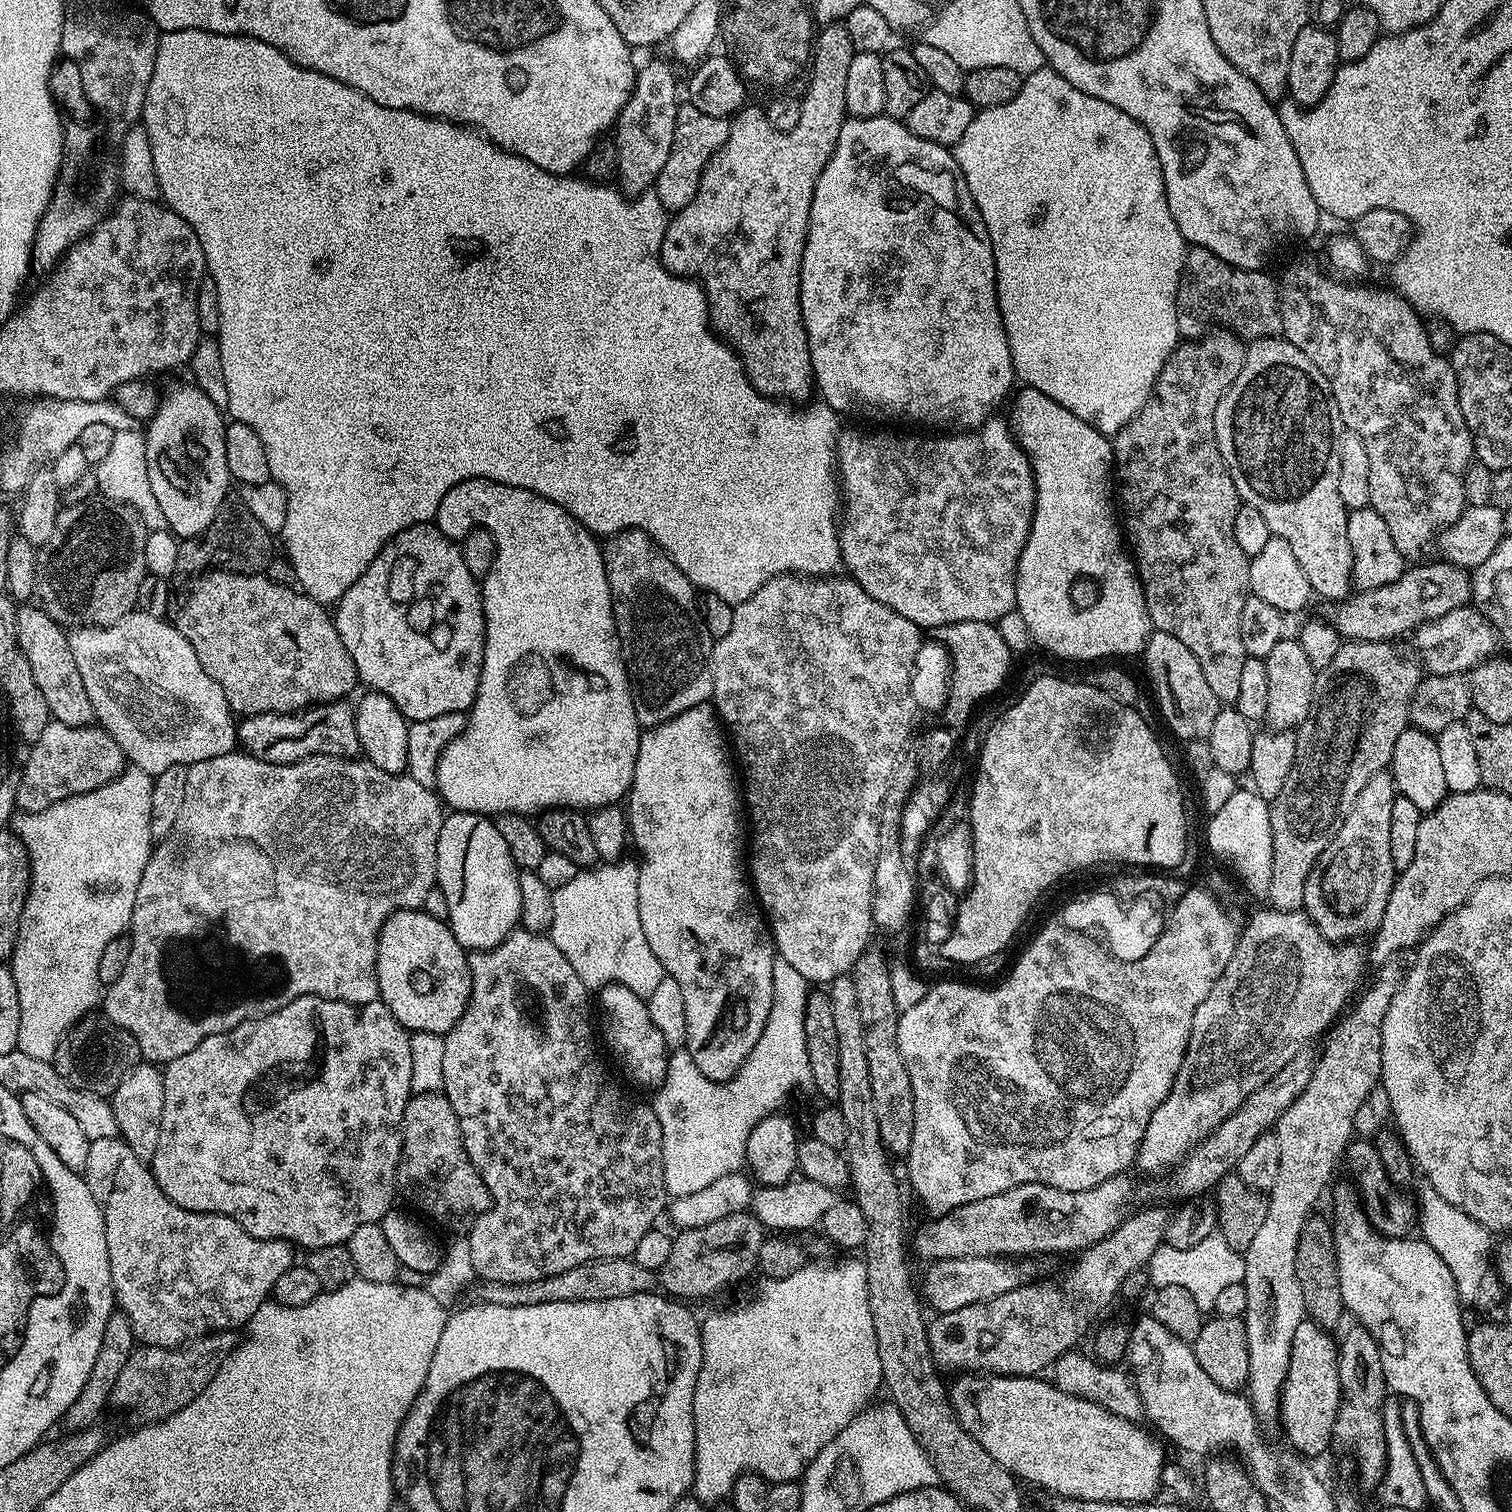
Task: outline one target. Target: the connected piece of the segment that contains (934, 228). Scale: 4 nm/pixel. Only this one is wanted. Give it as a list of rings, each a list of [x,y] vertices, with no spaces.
[[[887,114],[845,119],[838,134],[838,142],[834,146],[834,154],[826,162],[814,186],[800,267],[800,305],[810,346],[810,366],[815,391],[818,396],[820,392],[819,399],[837,414],[881,412],[884,416],[908,415],[920,424],[929,424],[932,427],[929,429],[964,434],[993,419],[995,412],[992,411],[1013,391],[1014,373],[1010,346],[1006,342],[1006,330],[998,306],[994,250],[990,234],[986,230],[986,222],[982,222],[982,214],[974,202],[974,194],[970,194],[970,186],[966,186],[966,178],[955,155],[943,144],[918,138],[908,129],[903,119]]]

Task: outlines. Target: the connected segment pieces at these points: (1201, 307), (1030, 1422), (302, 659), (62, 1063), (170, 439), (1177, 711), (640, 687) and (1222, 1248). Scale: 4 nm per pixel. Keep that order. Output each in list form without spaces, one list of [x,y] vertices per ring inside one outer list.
[[[1195,246],[1187,249],[1184,257],[1184,272],[1180,275],[1180,285],[1176,291],[1176,313],[1178,314],[1178,330],[1181,337],[1185,341],[1199,340],[1201,336],[1209,331],[1212,316],[1208,311],[1211,308],[1219,306],[1223,300],[1232,300],[1236,296],[1236,292],[1248,292],[1252,288],[1251,271],[1243,268],[1235,268],[1226,262],[1222,262],[1222,258],[1218,258],[1218,254],[1210,254],[1210,250],[1205,248],[1198,248]]]
[[[960,1374],[953,1380],[956,1381],[947,1389],[948,1401],[962,1430],[1017,1481],[1037,1484],[1053,1492],[1053,1497],[1066,1500],[1143,1504],[1157,1499],[1156,1491],[1162,1488],[1166,1467],[1165,1445],[1147,1427],[1140,1428],[1144,1426],[1118,1418],[1118,1414],[1110,1414],[1094,1402],[1066,1394],[1040,1376]]]
[[[212,570],[195,585],[197,588],[189,594],[188,601],[185,602],[184,609],[180,612],[180,617],[175,617],[174,623],[180,633],[188,639],[190,646],[194,646],[194,654],[198,654],[198,662],[202,662],[202,670],[206,670],[206,674],[210,674],[210,678],[214,678],[214,682],[218,682],[218,686],[222,686],[222,694],[226,698],[226,702],[232,708],[233,713],[239,714],[241,717],[267,712],[299,712],[313,704],[325,704],[327,700],[345,699],[349,695],[347,692],[352,687],[357,687],[358,677],[354,662],[338,634],[336,621],[330,615],[329,609],[325,605],[319,604],[317,600],[312,600],[305,592],[299,591],[295,587],[287,588],[286,585],[279,584],[276,580],[267,580],[266,577],[267,575],[264,574]]]
[[[89,1014],[76,1021],[58,1042],[54,1057],[58,1074],[66,1078],[70,1086],[105,1098],[118,1090],[118,1082],[122,1082],[122,1078],[126,1078],[129,1070],[141,1060],[140,1047],[134,1034],[110,1022],[103,1014]]]
[[[187,382],[161,399],[158,410],[147,421],[144,441],[146,442],[146,470],[150,474],[150,490],[158,498],[158,507],[169,532],[178,538],[202,534],[214,522],[216,512],[229,499],[230,477],[226,466],[225,413],[196,387]]]
[[[1153,631],[1143,650],[1142,659],[1144,668],[1152,679],[1156,700],[1160,703],[1160,712],[1164,715],[1169,730],[1180,742],[1208,737],[1214,727],[1214,718],[1218,718],[1222,705],[1218,698],[1214,698],[1214,690],[1210,690],[1206,683],[1206,674],[1202,674],[1198,658],[1194,658],[1194,654],[1190,654],[1185,644],[1174,638],[1174,634]]]
[[[627,528],[624,532],[615,532],[603,541],[602,551],[604,553],[604,565],[606,566],[606,578],[610,582],[612,591],[612,609],[616,619],[616,633],[620,639],[620,650],[624,653],[624,664],[628,668],[628,675],[634,685],[634,699],[636,701],[636,721],[641,729],[647,730],[656,728],[659,724],[665,724],[668,720],[673,720],[678,714],[690,710],[699,704],[709,703],[712,699],[712,645],[714,643],[712,635],[706,630],[706,626],[700,617],[698,607],[698,592],[692,587],[691,582],[674,566],[674,562],[664,553],[664,549],[643,532],[641,528]]]
[[[1218,1234],[1198,1242],[1198,1246],[1190,1246],[1190,1250],[1174,1250],[1174,1246],[1162,1243],[1158,1250],[1154,1250],[1146,1275],[1153,1280],[1156,1288],[1182,1286],[1182,1290],[1188,1291],[1194,1302],[1198,1302],[1201,1312],[1208,1314],[1213,1311],[1223,1289],[1234,1283],[1244,1283],[1244,1257]]]

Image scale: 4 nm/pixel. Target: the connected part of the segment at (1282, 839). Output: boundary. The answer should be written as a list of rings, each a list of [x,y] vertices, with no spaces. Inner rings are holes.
[[[1350,640],[1341,643],[1330,666],[1319,669],[1310,714],[1296,732],[1296,753],[1290,778],[1282,786],[1282,794],[1271,801],[1270,830],[1273,831],[1273,870],[1267,903],[1280,912],[1298,912],[1304,906],[1306,878],[1318,862],[1322,850],[1334,842],[1346,814],[1354,806],[1354,798],[1362,794],[1362,786],[1375,772],[1391,765],[1394,742],[1409,727],[1408,711],[1414,690],[1420,685],[1422,668],[1415,659],[1403,656],[1397,645],[1382,640]]]

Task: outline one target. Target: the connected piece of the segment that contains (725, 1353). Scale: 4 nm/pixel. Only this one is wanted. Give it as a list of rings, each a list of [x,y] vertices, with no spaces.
[[[863,1259],[848,1260],[845,1264],[812,1264],[812,1262],[805,1263],[802,1270],[798,1270],[798,1274],[790,1274],[790,1278],[778,1278],[777,1280],[764,1280],[761,1283],[761,1288],[757,1290],[756,1297],[753,1300],[745,1302],[741,1308],[724,1308],[721,1312],[712,1312],[708,1317],[703,1317],[700,1325],[700,1337],[704,1343],[704,1361],[700,1367],[698,1374],[698,1382],[694,1390],[694,1430],[696,1431],[696,1473],[692,1479],[692,1487],[690,1489],[691,1495],[699,1500],[705,1506],[719,1505],[721,1502],[727,1501],[732,1495],[732,1487],[741,1475],[744,1473],[756,1473],[761,1476],[764,1481],[775,1482],[781,1484],[787,1480],[796,1482],[803,1477],[805,1470],[808,1468],[810,1461],[814,1459],[827,1444],[832,1441],[835,1436],[847,1426],[858,1413],[863,1412],[868,1400],[876,1391],[881,1391],[882,1388],[882,1366],[878,1358],[878,1342],[874,1334],[874,1318],[870,1314],[870,1302],[868,1301],[868,1266]]]

